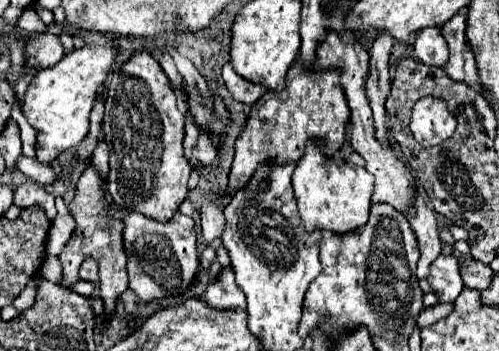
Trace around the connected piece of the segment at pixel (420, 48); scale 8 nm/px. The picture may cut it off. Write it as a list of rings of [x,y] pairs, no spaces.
[[[425,28],[423,32],[417,32],[413,50],[415,56],[427,66],[443,66],[449,58],[447,42],[441,36],[439,28]]]

